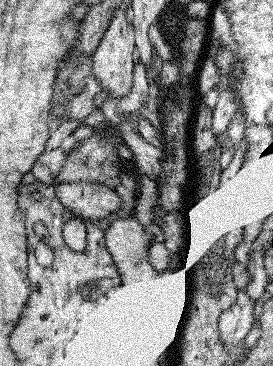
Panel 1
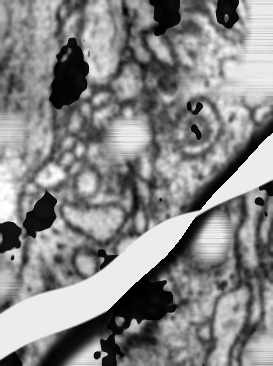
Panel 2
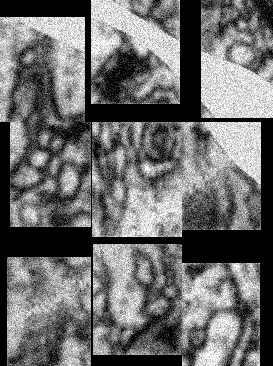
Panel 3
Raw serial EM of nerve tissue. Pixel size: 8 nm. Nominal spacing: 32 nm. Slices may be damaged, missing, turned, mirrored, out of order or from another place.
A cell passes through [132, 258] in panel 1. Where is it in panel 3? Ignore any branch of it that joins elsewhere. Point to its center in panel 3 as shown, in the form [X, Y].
[126, 296]

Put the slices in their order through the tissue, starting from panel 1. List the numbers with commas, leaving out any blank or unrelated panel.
1, 2, 3

